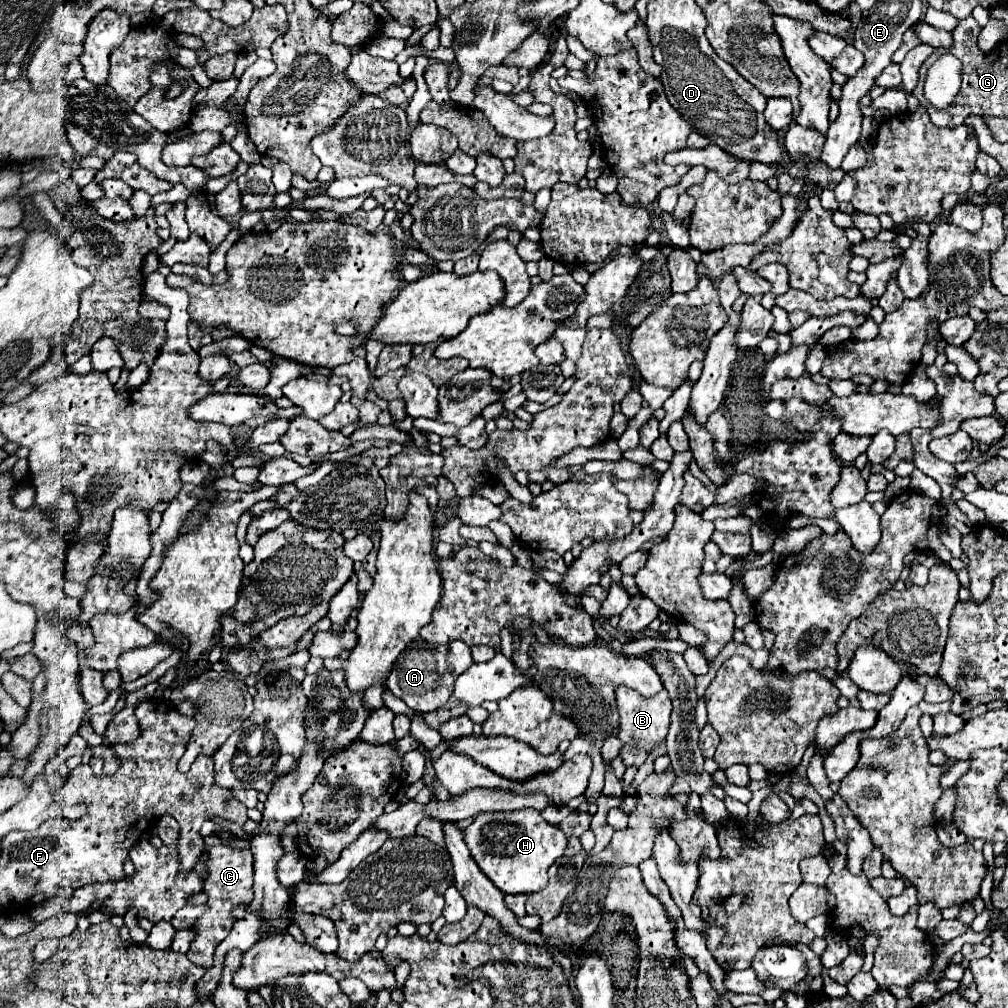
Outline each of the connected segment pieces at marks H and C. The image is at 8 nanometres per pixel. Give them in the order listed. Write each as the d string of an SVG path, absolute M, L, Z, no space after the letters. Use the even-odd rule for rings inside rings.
M519 809L509 813L481 813L463 831L465 843L479 869L501 889L511 895L527 895L547 885L547 869L559 859L567 847L565 833L547 823L535 809Z
M215 845L215 847L209 847L209 859L207 859L205 867L207 867L207 875L205 875L203 891L207 895L209 909L193 923L195 939L191 941L187 957L195 965L209 969L213 965L215 947L231 931L231 925L233 925L231 911L239 905L247 907L253 899L253 889L251 889L251 885L253 885L253 853L249 853L249 849L237 851L237 849L231 849L225 845Z

